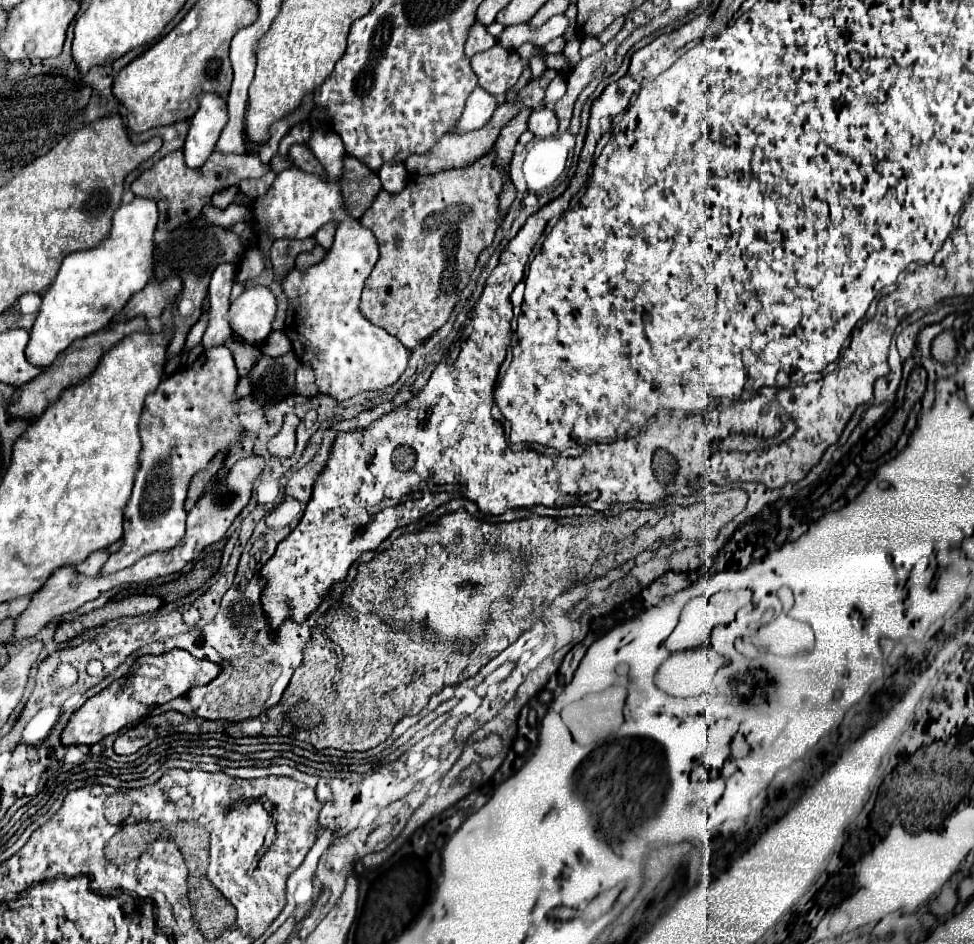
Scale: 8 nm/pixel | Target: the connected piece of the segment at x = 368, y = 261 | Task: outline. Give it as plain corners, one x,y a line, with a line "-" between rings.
339,172
335,176
331,174
331,222
335,222
337,228
335,242
327,252
327,272
301,272
297,282
293,268
283,278
281,286
289,302
283,332
291,340
301,364
313,368
319,394
343,402
361,392
385,390
395,384
407,368
407,348
359,312
363,282
369,278
379,250
375,234
347,214
339,178

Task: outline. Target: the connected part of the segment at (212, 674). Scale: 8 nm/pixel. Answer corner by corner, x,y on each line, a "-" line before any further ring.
171,650
161,656
141,656
129,676
113,682
109,688
105,688
101,694
89,698
67,722
61,742
63,746
71,744
97,744
109,734
119,732
123,726
133,724
135,720
143,718
153,710
155,706
161,706
181,694
185,694
193,686
203,686
215,680
221,674
221,666
211,660
199,660
187,650

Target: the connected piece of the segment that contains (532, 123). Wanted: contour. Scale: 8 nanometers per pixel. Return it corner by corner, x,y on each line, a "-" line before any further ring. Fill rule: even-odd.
541,106
541,108
535,108
531,112
531,118
529,118
529,130
537,136
537,138
547,138
547,136
553,136
557,132
557,116
553,110

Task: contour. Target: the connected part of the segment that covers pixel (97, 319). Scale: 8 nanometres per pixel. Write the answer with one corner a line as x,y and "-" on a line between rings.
135,198
129,204
121,204
119,210
113,214
113,228
111,234
101,242
101,246
93,250
83,250
83,252
73,252
69,254
59,272
55,282
49,286
49,290
43,294
43,304
37,312
33,330
31,330
31,340
27,344
25,356
31,364
35,366
51,366
51,362
77,338
85,338
93,332
103,330
111,320
123,310
127,300
143,290
143,286
153,278
153,250
155,250
155,234
157,228
157,204
155,200
149,198

